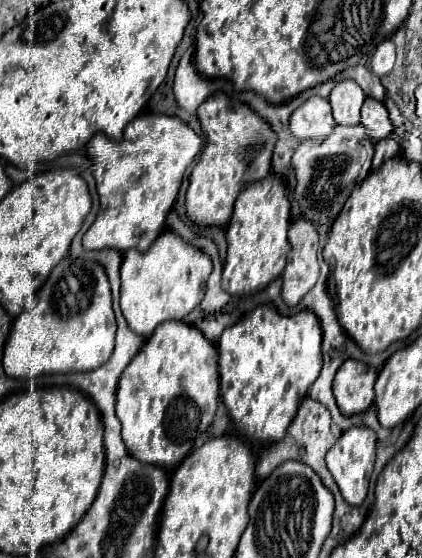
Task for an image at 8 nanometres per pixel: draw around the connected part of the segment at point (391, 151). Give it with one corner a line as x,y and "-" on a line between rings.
386,137
386,139
378,141
378,143
374,145
374,149
376,149
376,153
374,153
372,169
378,169
384,161
388,161
388,159
392,159
392,157
396,157
396,155
400,153
400,145
398,145
398,141
392,139
392,137

